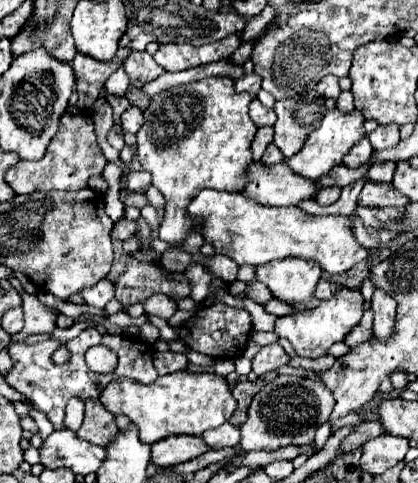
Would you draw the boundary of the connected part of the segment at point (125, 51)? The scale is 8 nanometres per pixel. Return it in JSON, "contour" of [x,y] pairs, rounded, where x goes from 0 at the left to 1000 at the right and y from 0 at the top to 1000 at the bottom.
{"contour":[[[285,99],[273,124],[263,128],[220,124],[215,116],[191,112],[191,108],[182,112],[172,141],[187,157],[187,170],[182,170],[187,219],[196,228],[215,228],[215,219],[239,203],[239,190],[254,166],[263,161],[263,153],[273,153],[292,137],[294,126],[313,108],[311,99]]]}

